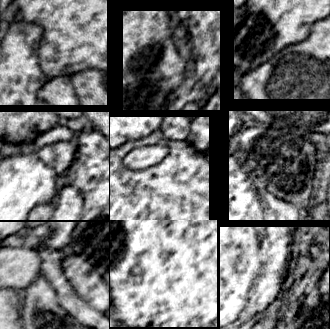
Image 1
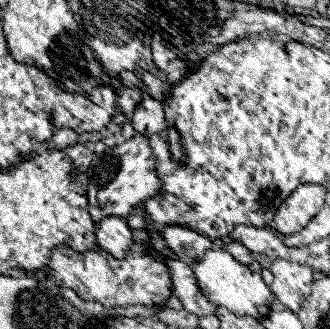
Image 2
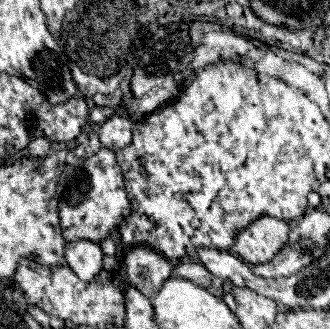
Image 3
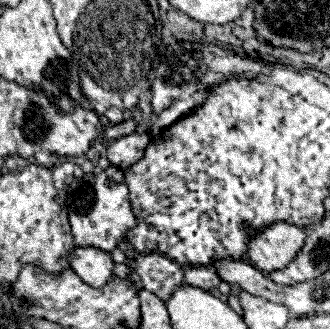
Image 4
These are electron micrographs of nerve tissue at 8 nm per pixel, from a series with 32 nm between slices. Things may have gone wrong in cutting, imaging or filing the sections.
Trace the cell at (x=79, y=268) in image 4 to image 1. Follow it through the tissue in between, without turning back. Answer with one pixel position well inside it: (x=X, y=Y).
(x=58, y=94)

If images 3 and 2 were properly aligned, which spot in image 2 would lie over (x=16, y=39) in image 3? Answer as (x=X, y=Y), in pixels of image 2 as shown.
(x=34, y=27)

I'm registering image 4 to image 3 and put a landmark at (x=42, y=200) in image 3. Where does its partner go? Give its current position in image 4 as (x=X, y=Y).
(x=55, y=208)

